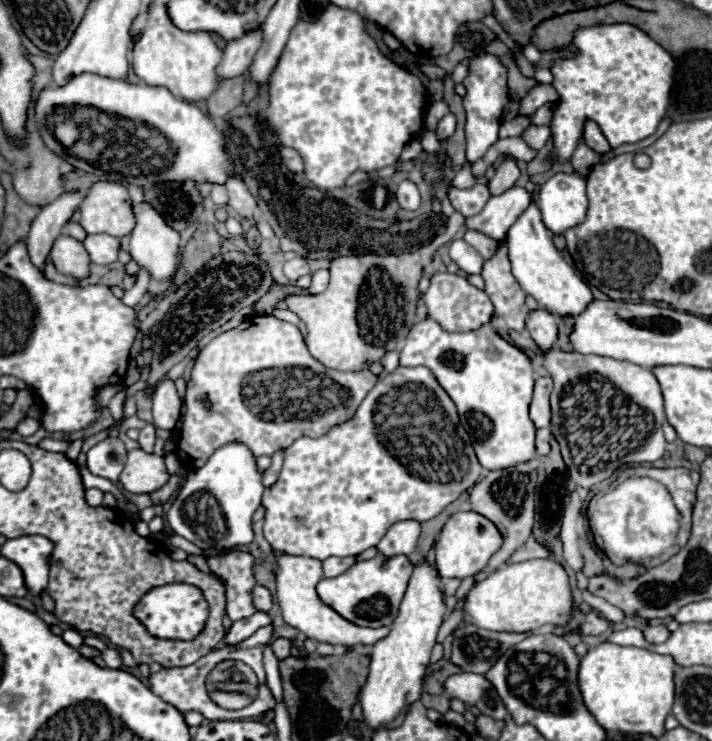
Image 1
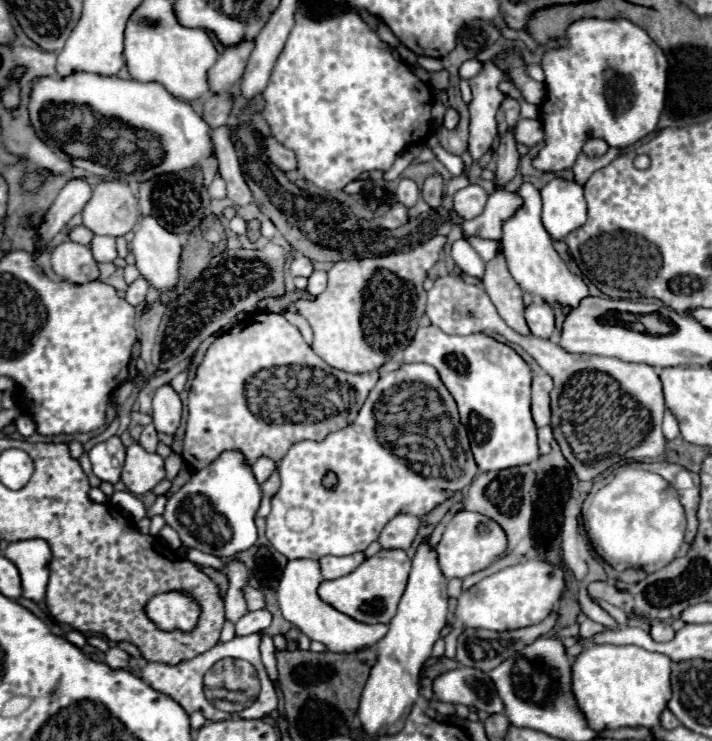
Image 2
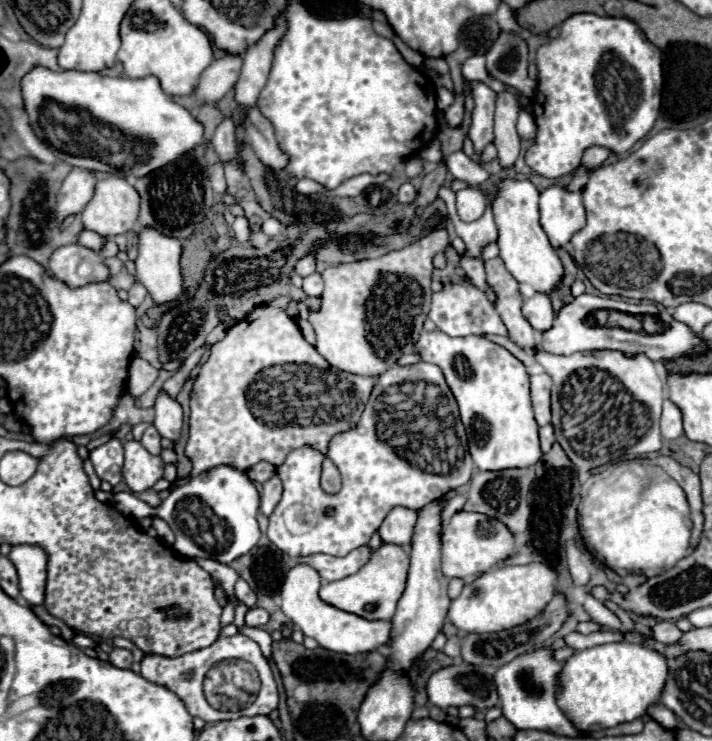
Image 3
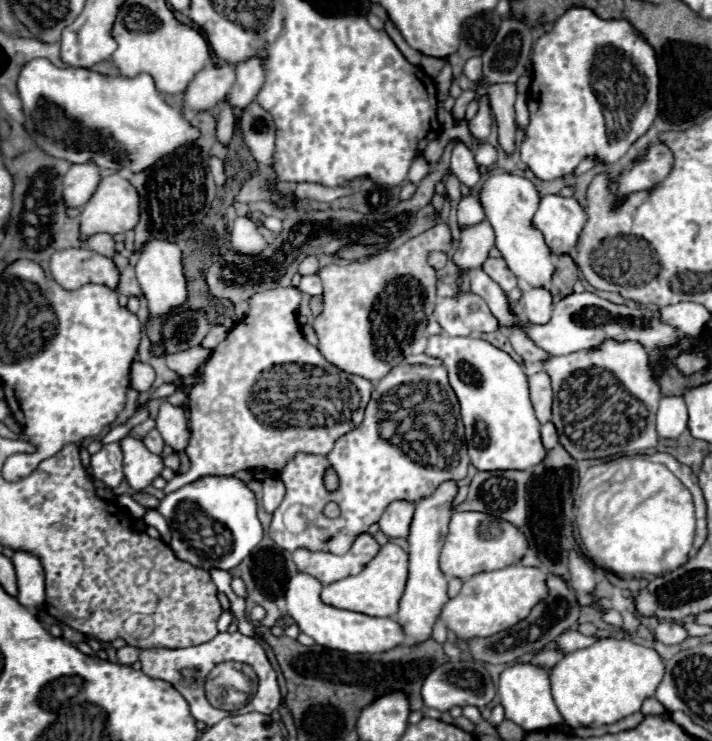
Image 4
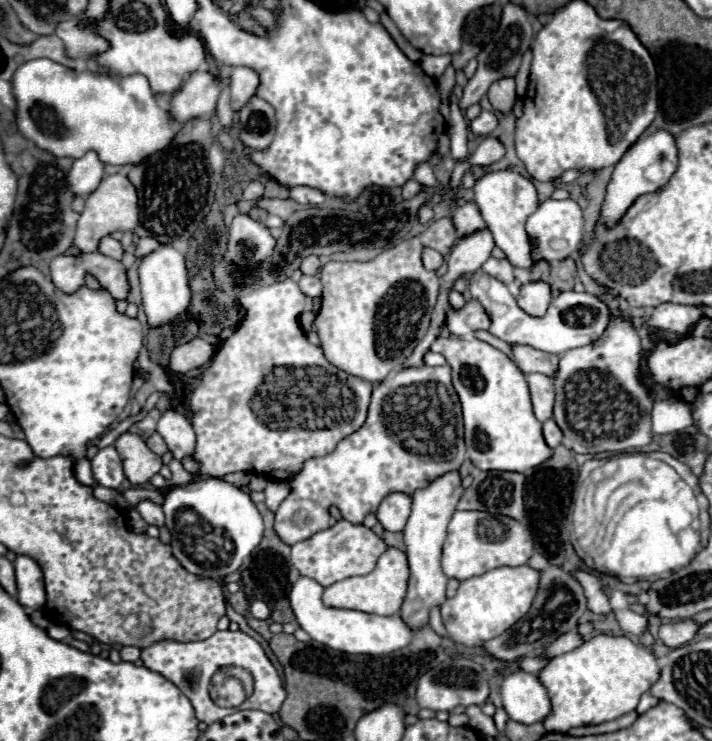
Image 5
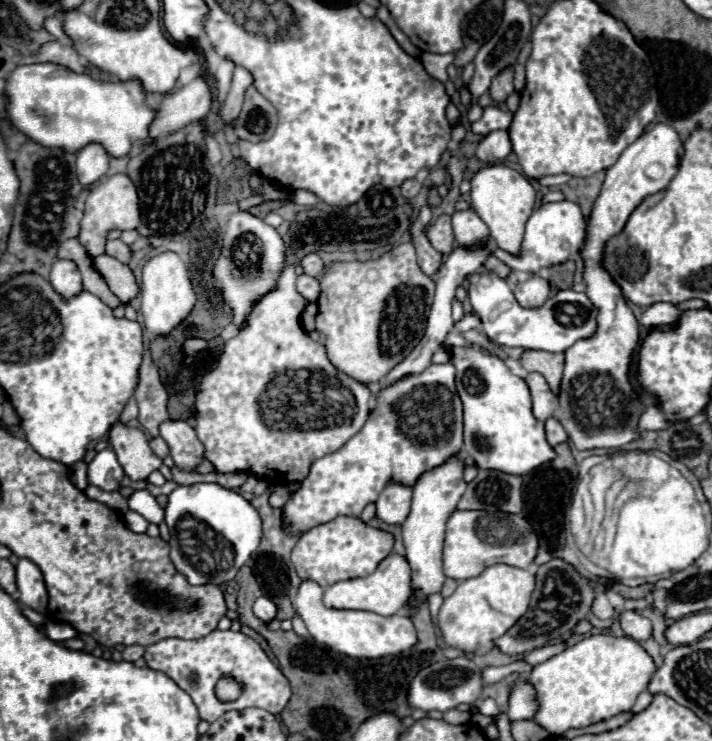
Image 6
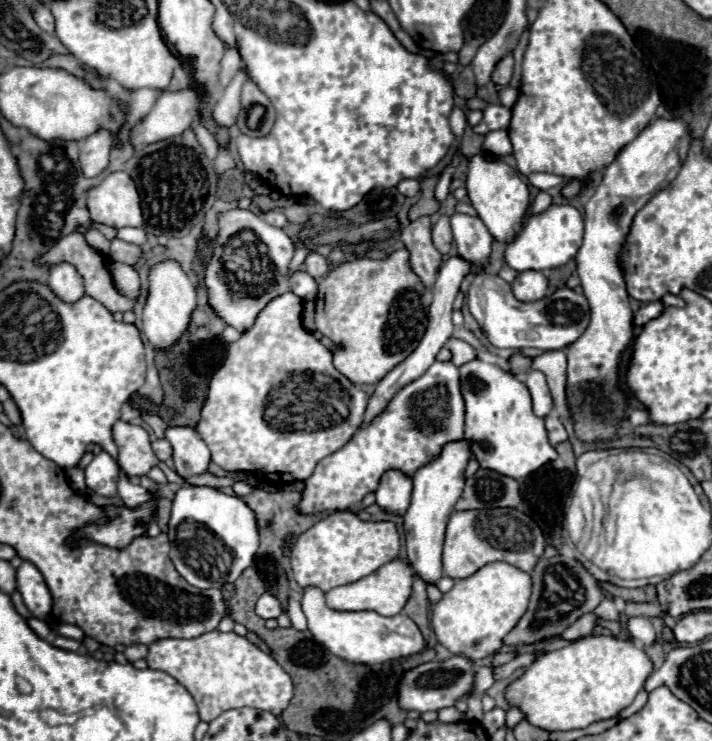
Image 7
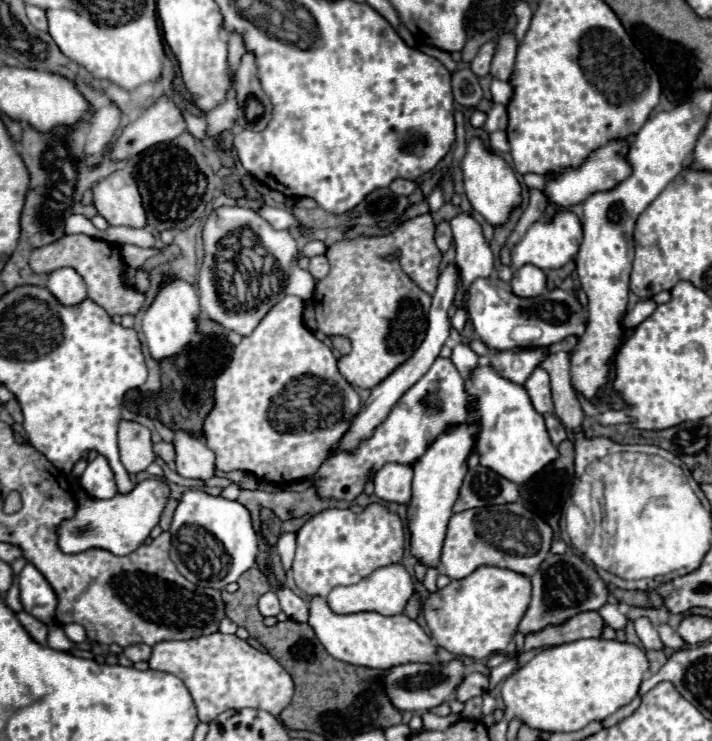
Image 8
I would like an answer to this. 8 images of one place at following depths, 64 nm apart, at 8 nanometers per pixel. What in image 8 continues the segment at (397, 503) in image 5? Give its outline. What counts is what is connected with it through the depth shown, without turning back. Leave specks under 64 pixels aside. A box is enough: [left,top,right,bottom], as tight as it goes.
[374,464,412,502]

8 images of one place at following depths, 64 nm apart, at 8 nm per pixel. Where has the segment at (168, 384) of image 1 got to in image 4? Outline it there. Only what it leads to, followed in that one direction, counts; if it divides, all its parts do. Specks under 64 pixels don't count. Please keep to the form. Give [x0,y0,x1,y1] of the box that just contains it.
[156,402,190,452]

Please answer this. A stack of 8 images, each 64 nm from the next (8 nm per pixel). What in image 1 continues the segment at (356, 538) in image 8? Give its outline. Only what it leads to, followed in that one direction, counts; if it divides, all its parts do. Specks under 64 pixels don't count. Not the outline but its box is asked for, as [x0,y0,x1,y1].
[322,556,356,578]

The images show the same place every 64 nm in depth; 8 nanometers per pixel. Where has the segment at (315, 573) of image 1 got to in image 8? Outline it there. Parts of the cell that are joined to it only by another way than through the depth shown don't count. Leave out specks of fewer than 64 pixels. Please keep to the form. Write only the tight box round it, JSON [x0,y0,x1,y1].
[308,598,436,668]

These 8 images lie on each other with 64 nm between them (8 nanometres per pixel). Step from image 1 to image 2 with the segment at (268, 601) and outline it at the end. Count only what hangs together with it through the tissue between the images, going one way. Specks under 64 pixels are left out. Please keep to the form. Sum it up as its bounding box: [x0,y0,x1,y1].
[244,586,264,610]

